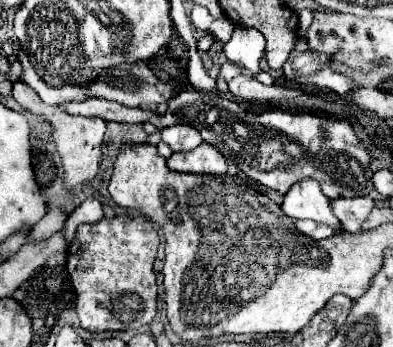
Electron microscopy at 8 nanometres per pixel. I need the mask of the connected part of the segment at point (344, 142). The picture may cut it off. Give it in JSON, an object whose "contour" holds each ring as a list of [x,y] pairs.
{"contour":[[[183,90],[179,92],[177,98],[169,100],[169,108],[163,116],[159,116],[157,112],[151,110],[143,110],[143,108],[129,108],[129,106],[121,106],[117,102],[107,102],[103,98],[87,98],[83,102],[83,112],[81,106],[77,102],[65,102],[59,104],[65,112],[69,114],[83,114],[83,116],[101,116],[107,122],[151,122],[155,124],[159,130],[165,126],[173,126],[173,124],[187,124],[193,126],[201,136],[203,142],[215,146],[227,160],[231,160],[235,166],[239,166],[249,178],[257,180],[259,184],[271,188],[271,190],[279,190],[281,194],[287,194],[289,188],[305,178],[311,178],[315,182],[319,182],[323,194],[327,198],[339,198],[339,196],[367,196],[373,190],[373,172],[369,168],[369,154],[367,150],[361,146],[361,142],[357,140],[353,128],[349,126],[349,122],[345,120],[331,120],[325,116],[315,116],[315,114],[293,114],[293,112],[285,112],[285,110],[271,110],[271,112],[263,112],[263,114],[251,114],[245,112],[235,100],[225,98],[225,96],[207,96],[201,94],[197,90]]]}

